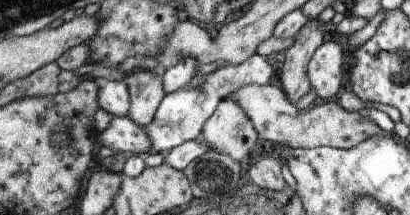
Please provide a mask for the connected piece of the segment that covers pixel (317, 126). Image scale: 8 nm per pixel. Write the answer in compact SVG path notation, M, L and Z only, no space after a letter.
M270 84L268 86L244 86L242 90L234 92L230 98L238 100L246 108L250 118L254 120L254 130L256 130L256 138L258 140L268 140L272 144L286 144L292 150L316 150L316 148L352 150L354 146L362 144L364 140L384 134L384 130L380 130L372 120L366 118L366 112L348 112L338 102L324 102L318 108L314 106L312 110L298 110L280 88L270 86Z

